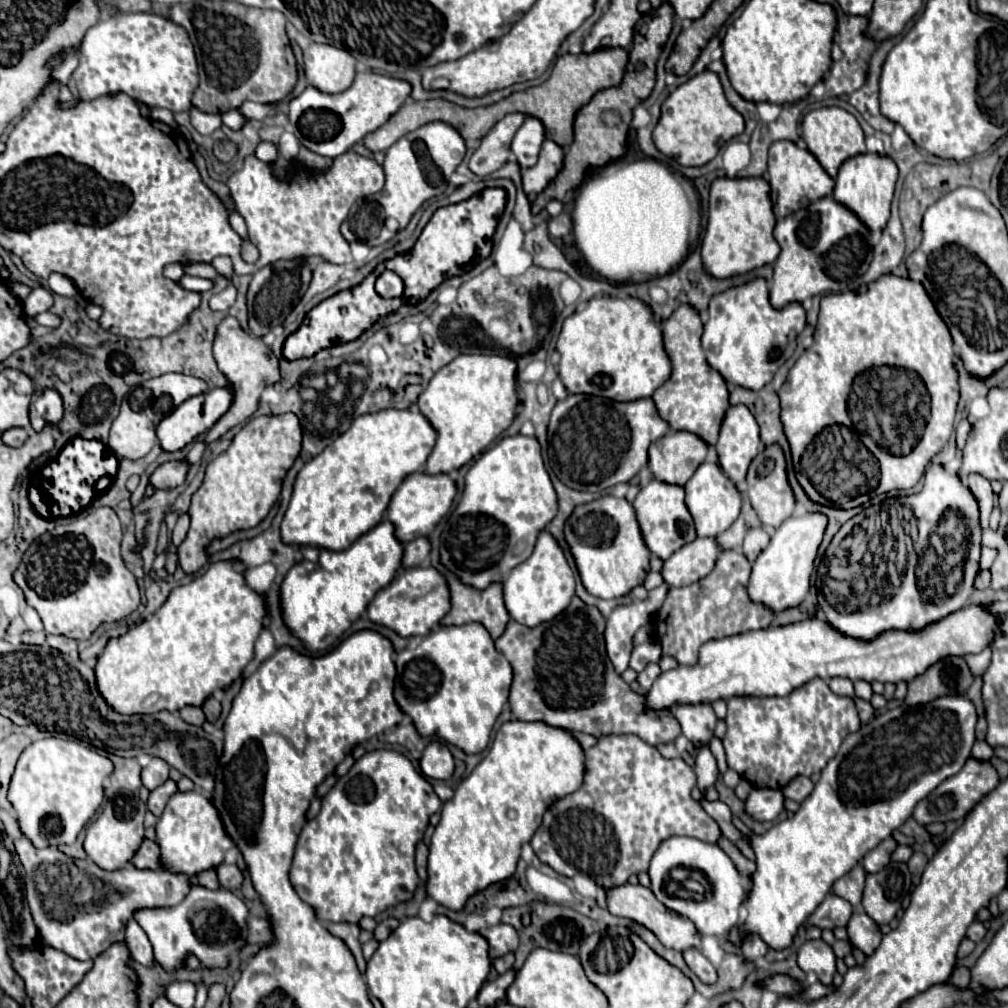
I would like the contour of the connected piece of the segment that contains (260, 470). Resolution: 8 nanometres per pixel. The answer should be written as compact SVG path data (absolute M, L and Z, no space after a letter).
M294 413L256 417L230 443L230 447L212 459L206 467L200 489L192 495L190 529L178 547L180 565L194 573L208 563L208 545L234 531L256 527L276 503L282 481L302 449L302 427Z

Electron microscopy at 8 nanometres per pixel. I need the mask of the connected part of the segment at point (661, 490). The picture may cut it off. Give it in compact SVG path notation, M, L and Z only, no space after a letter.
M650 479L646 487L640 489L640 493L634 499L634 511L636 519L642 531L642 539L648 547L648 551L662 561L666 561L674 551L678 551L682 545L692 543L696 539L694 521L688 513L688 507L684 503L684 489L680 485L670 485L664 481Z

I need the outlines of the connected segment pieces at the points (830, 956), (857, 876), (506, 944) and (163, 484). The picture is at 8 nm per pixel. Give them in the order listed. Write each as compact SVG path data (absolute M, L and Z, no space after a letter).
M824 939L804 941L796 951L798 967L804 973L816 973L818 981L832 987L832 977L836 973L836 955Z
M856 865L848 875L844 875L842 879L838 879L838 881L834 883L832 893L836 893L838 897L850 901L854 907L858 907L860 901L862 901L864 879L866 879L866 873L864 873L862 865Z
M498 923L494 927L482 927L478 933L488 941L490 959L498 959L518 947L518 935L514 933L512 925Z
M182 461L162 463L150 475L150 485L154 489L174 489L174 487L178 487L178 485L184 483L186 471L188 471L188 465L182 463Z

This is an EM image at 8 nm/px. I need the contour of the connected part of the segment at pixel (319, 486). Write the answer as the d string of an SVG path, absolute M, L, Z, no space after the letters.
M384 409L378 413L362 415L354 419L350 429L342 433L336 441L332 441L320 455L308 461L294 483L294 493L286 515L280 525L282 541L288 545L306 545L306 547L324 547L332 551L348 549L360 535L370 531L380 523L386 511L394 489L402 483L404 477L416 473L424 467L428 455L432 453L436 443L434 427L418 413L410 409Z

